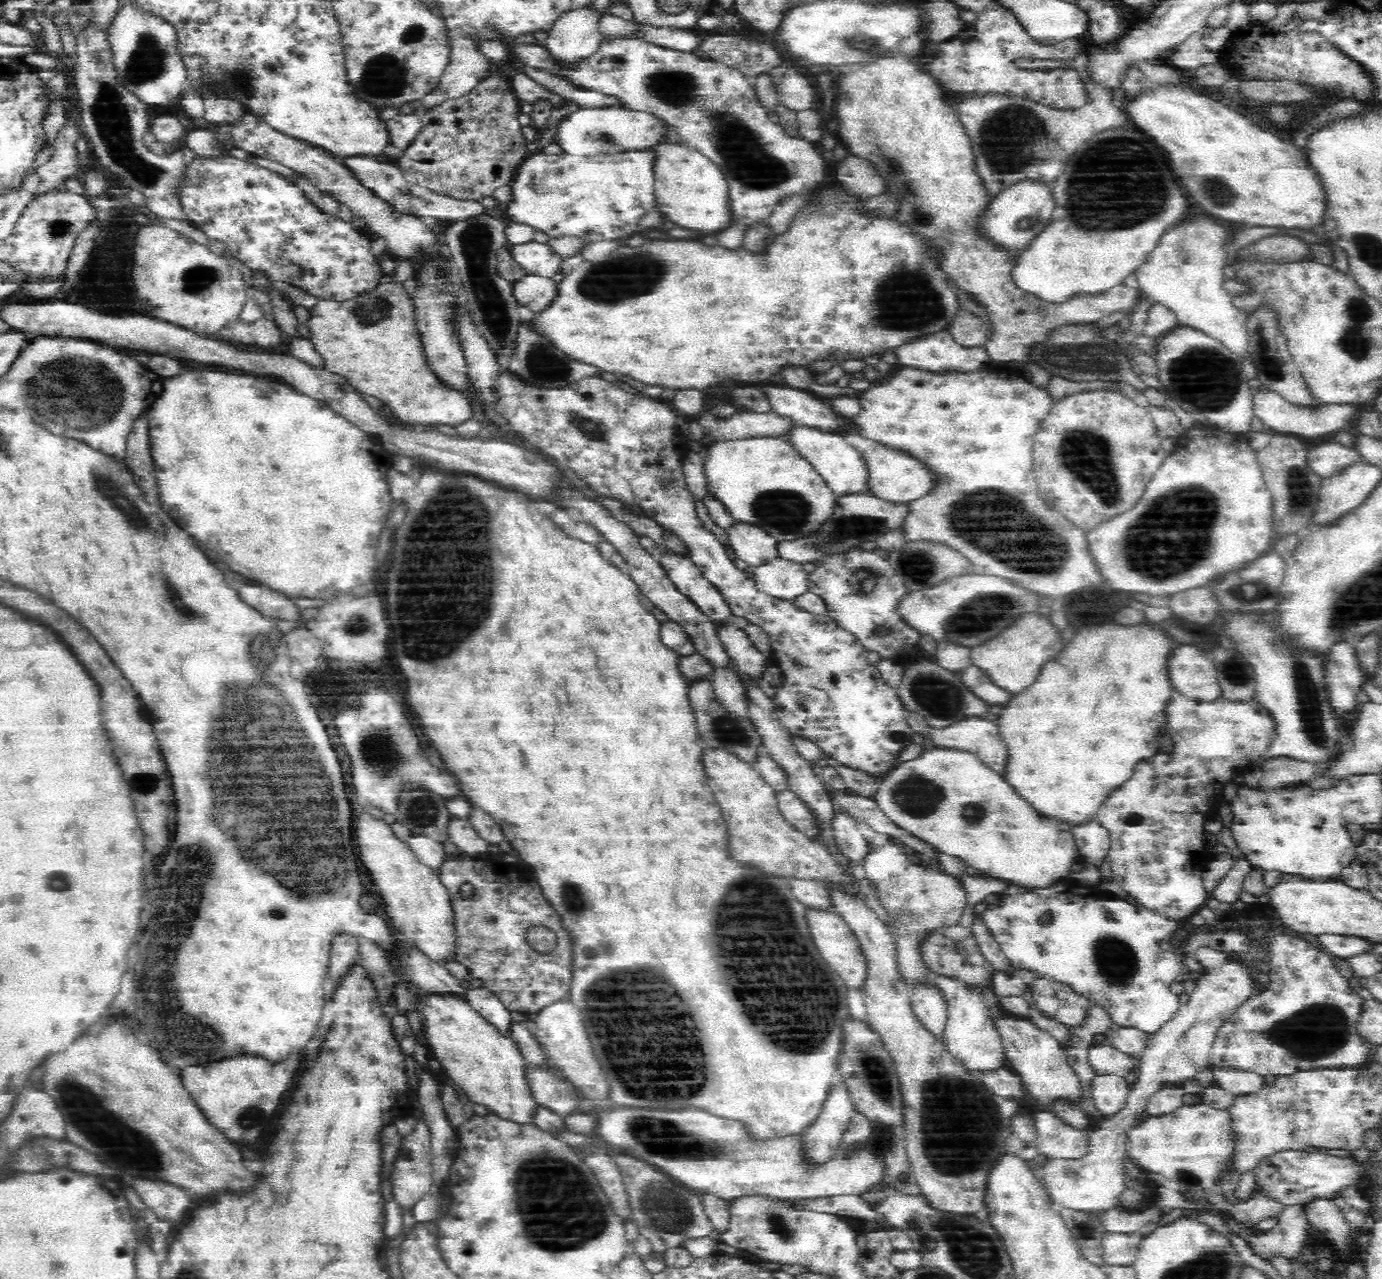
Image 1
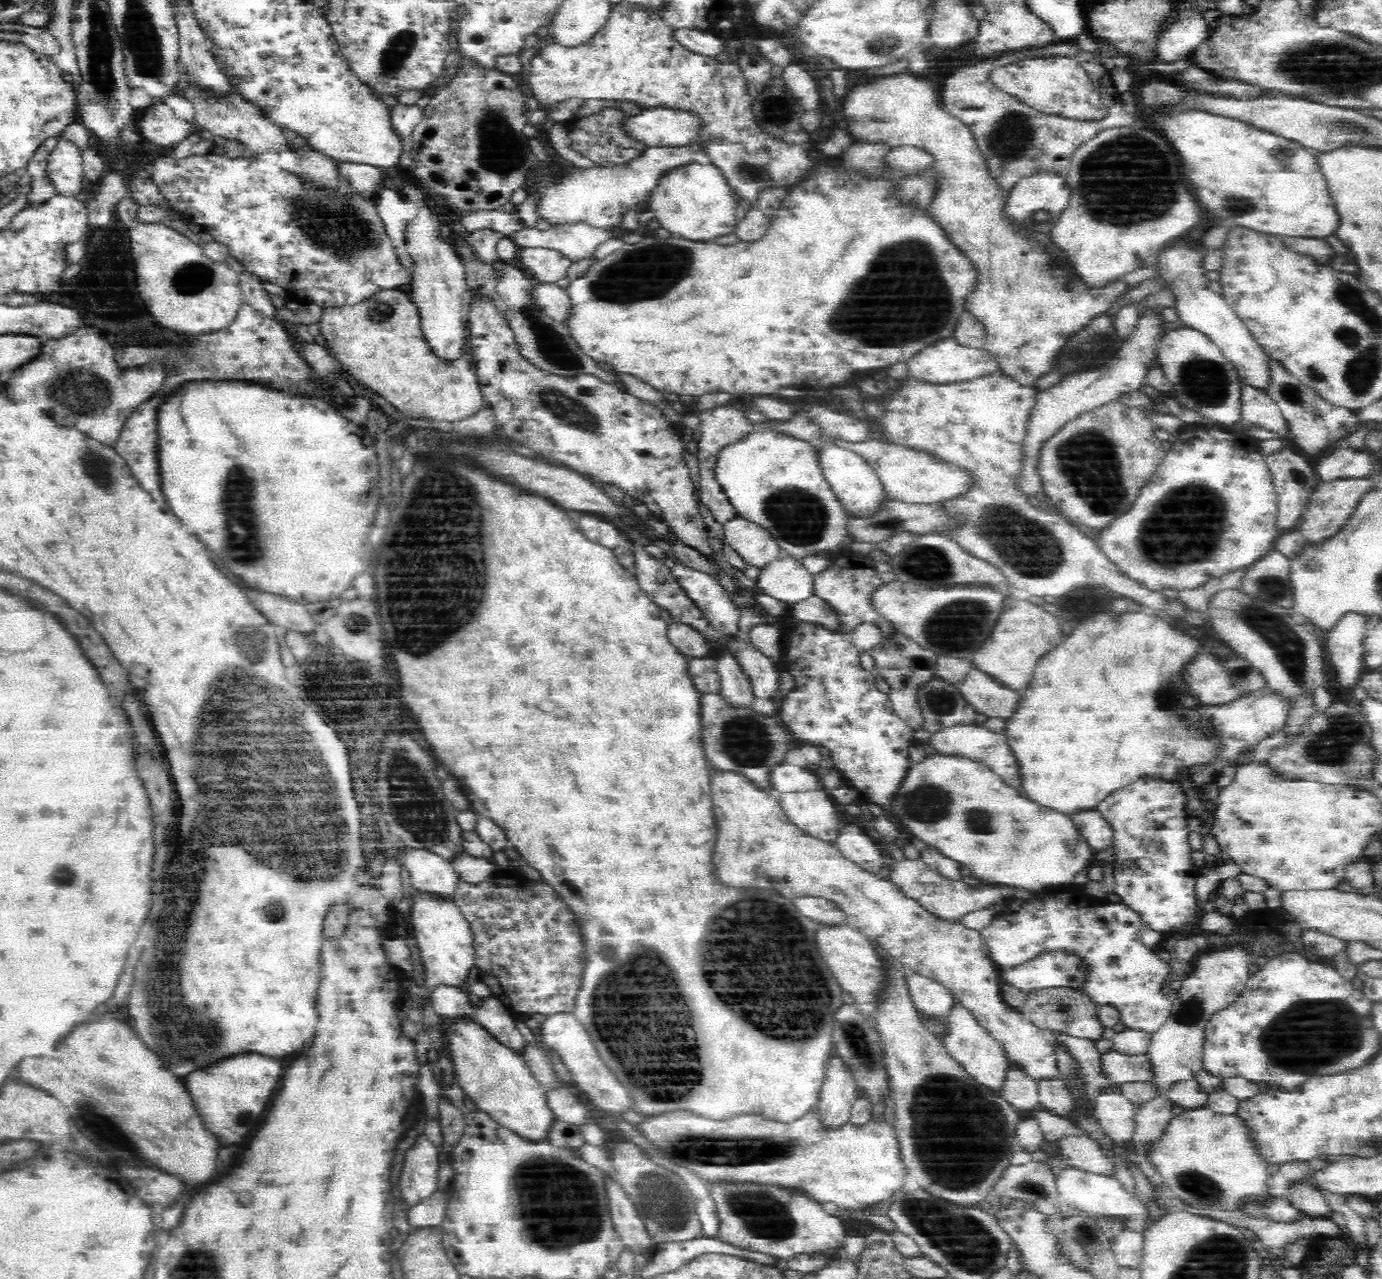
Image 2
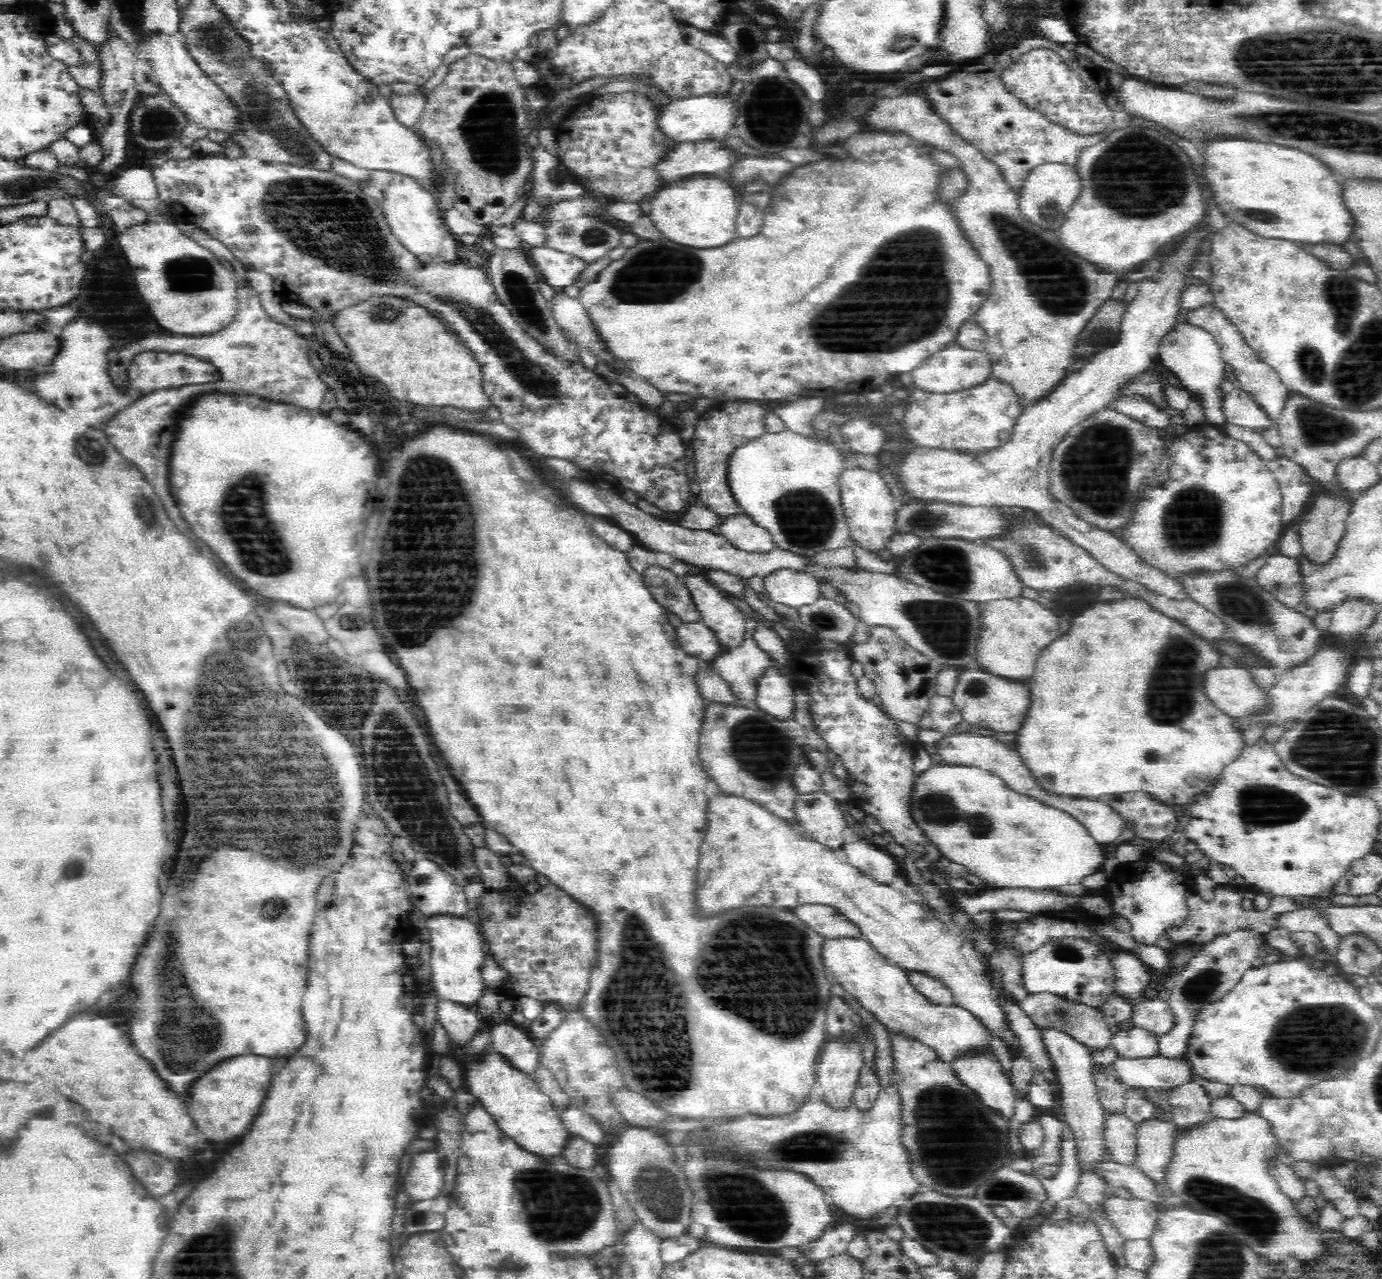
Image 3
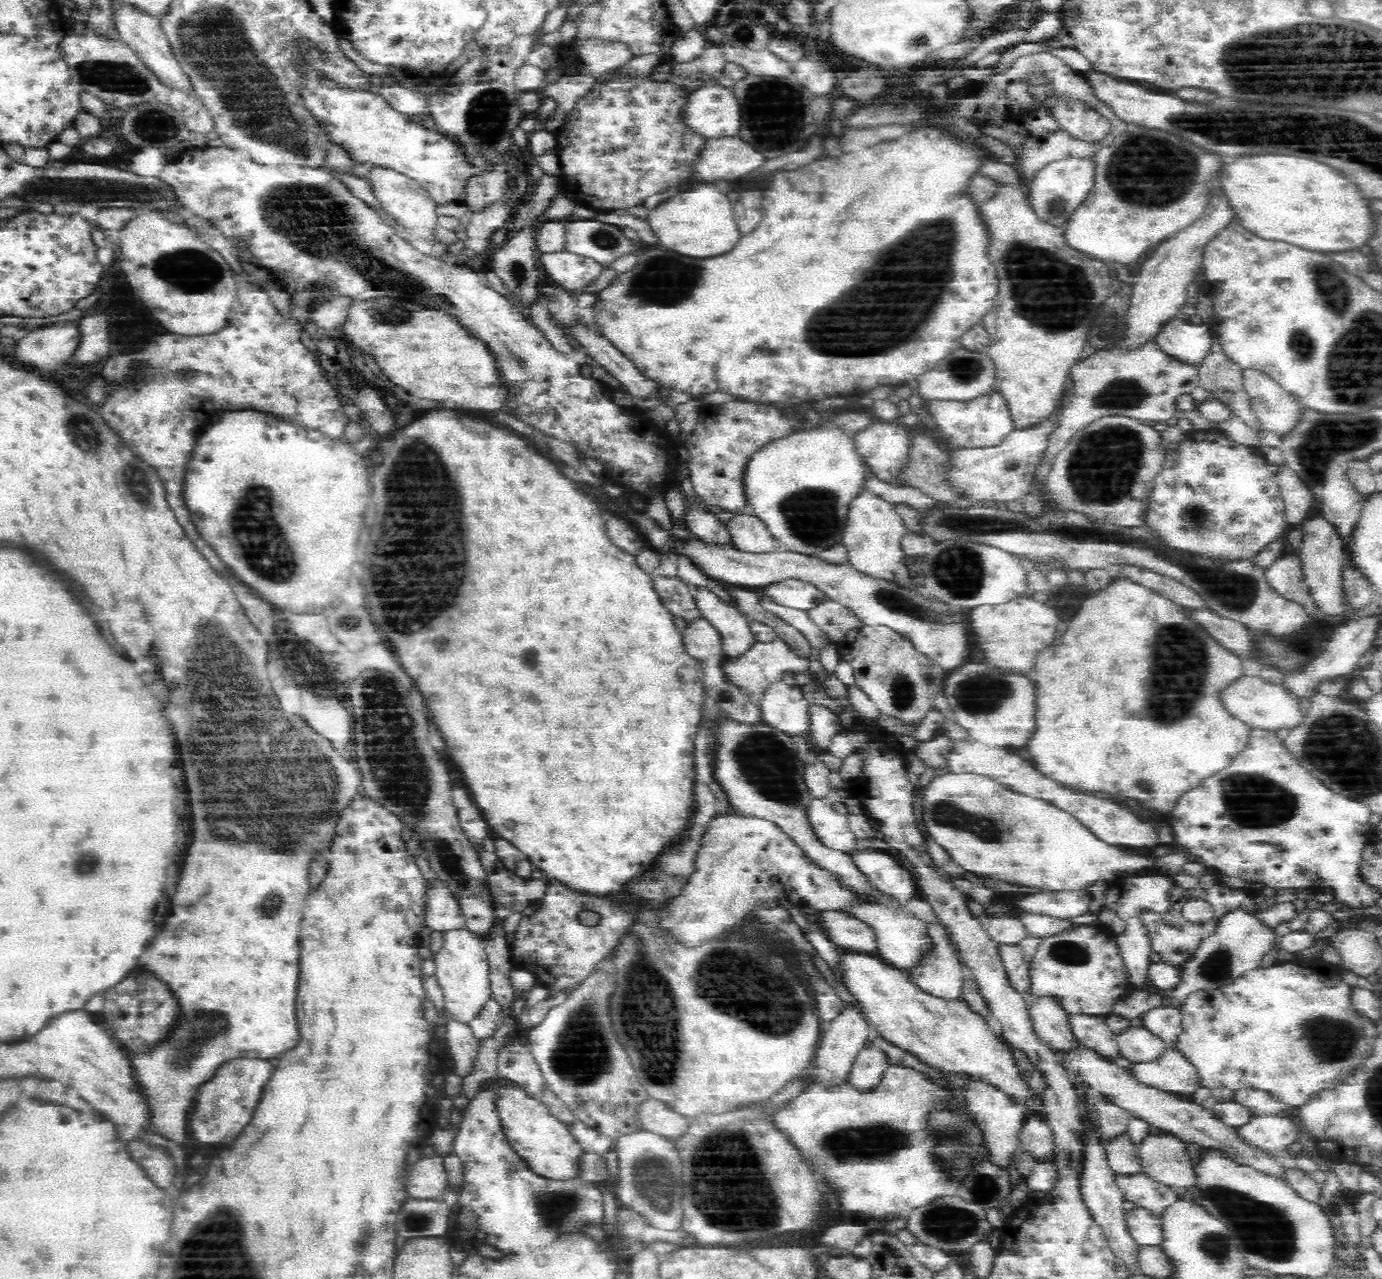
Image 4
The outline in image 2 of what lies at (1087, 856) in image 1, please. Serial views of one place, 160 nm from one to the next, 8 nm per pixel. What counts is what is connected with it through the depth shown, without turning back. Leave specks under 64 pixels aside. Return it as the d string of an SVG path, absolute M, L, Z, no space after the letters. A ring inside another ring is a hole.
M1096 807L1076 808L1068 813L1093 849L1100 851L1112 846L1115 840L1114 827Z

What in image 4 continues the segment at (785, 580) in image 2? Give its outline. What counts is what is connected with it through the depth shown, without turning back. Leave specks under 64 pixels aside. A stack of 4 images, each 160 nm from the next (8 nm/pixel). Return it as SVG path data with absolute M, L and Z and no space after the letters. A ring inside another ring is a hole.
M788 579L764 588L764 594L773 602L795 610L814 610L828 602L828 596L811 582Z

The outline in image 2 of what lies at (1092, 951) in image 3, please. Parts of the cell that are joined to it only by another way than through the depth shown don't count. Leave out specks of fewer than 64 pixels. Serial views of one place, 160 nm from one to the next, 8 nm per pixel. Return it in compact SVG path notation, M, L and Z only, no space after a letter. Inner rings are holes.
M1046 950L1018 966L1011 967L1001 975L1006 982L1011 982L1014 986L1027 992L1049 988L1068 988L1083 992L1087 980L1091 977L1089 974L1092 967L1081 954L1069 952L1069 950Z

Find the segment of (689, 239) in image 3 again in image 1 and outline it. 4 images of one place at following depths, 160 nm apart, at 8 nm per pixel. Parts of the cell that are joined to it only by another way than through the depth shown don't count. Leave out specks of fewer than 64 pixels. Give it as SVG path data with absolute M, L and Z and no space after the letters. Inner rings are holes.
M660 145L656 149L659 152L658 162L655 166L655 210L664 216L664 219L674 222L680 228L686 228L691 232L706 234L718 234L718 230L727 229L734 222L731 211L731 195L729 185L723 172L708 157L704 157L698 151L692 152L686 146Z

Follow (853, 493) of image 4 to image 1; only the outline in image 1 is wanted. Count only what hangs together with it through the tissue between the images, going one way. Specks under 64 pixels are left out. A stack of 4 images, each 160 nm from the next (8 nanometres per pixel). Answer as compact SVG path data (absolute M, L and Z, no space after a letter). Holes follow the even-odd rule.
M789 435L720 440L711 444L708 451L709 455L704 463L708 490L727 506L737 521L762 528L778 543L818 537L834 521L839 497L820 476L815 466L800 454Z

